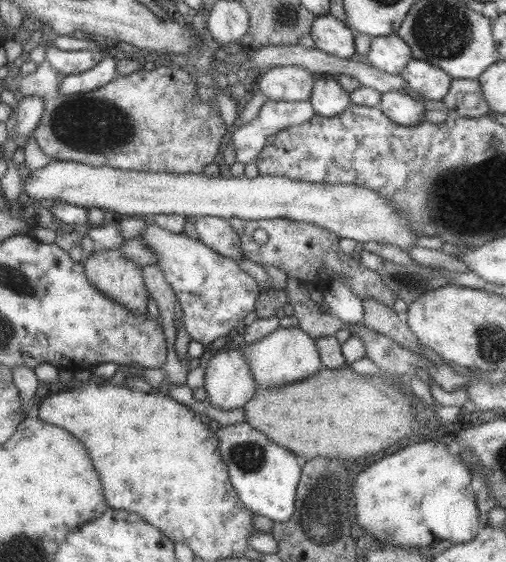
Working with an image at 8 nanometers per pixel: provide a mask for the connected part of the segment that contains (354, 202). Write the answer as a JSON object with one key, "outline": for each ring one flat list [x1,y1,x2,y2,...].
{"outline":[[52,160,44,167,32,170,22,184,23,193,35,202,52,199,81,208,96,207,108,213,114,211,126,216,176,214,192,219,214,215,224,219,238,217,244,221,292,220,326,228,340,238,354,239,358,246,367,241,383,241,402,250,412,247,417,238,399,211,389,205,389,201,375,191,354,184,308,183,282,176,207,177,202,173,176,175,138,172,60,160]]}

